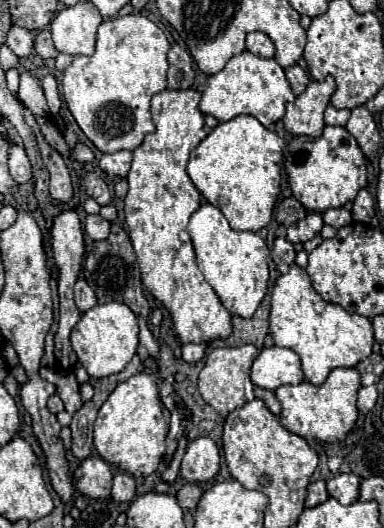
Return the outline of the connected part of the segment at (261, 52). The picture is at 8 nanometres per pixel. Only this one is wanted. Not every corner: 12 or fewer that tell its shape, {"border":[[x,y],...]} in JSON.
{"border":[[265,33],[247,35],[247,51],[271,59],[273,41]]}

